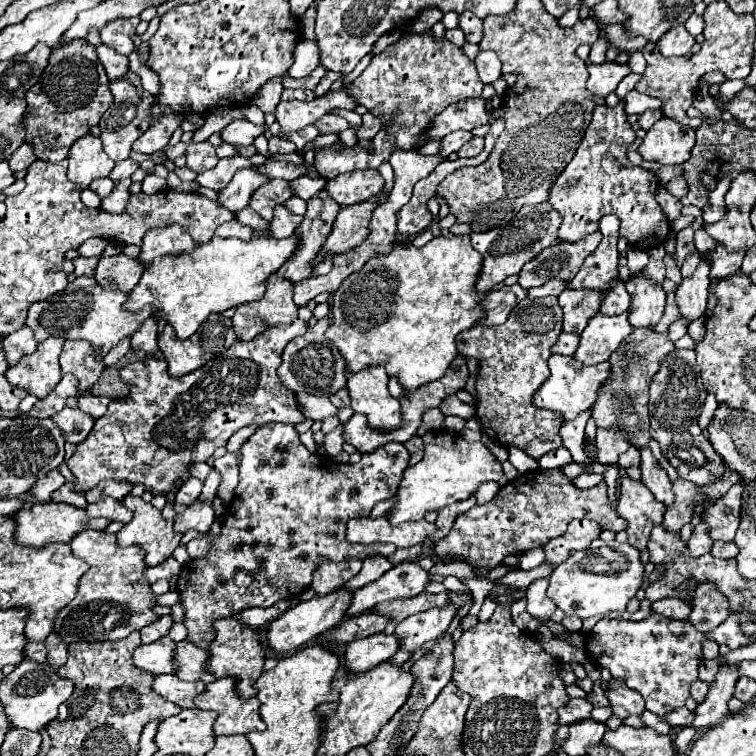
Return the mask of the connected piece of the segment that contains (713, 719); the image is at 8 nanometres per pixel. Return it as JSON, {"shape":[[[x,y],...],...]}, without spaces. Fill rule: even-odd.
{"shape":[[[723,663],[719,667],[719,673],[715,675],[713,683],[709,685],[709,693],[705,701],[701,701],[695,709],[695,719],[693,725],[697,731],[703,731],[711,725],[717,725],[721,719],[729,715],[727,701],[733,697],[733,687],[739,679],[737,665],[733,663]]]}

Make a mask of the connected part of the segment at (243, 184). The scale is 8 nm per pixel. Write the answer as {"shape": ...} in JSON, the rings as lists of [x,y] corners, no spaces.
{"shape":[[[247,167],[247,169],[241,169],[239,173],[235,173],[235,177],[231,179],[231,183],[227,185],[227,189],[219,191],[219,203],[229,209],[231,213],[239,211],[239,209],[245,209],[249,205],[249,197],[251,193],[267,183],[269,179],[265,175],[261,175],[257,171],[257,167]]]}

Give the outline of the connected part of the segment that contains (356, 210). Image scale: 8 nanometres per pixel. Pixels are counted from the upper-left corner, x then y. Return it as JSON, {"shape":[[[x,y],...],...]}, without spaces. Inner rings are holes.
{"shape":[[[383,189],[377,195],[369,197],[367,201],[343,207],[333,223],[333,231],[329,233],[323,249],[319,251],[317,259],[311,261],[311,265],[321,263],[329,253],[331,255],[347,253],[355,249],[357,245],[361,245],[369,235],[369,221],[371,221],[373,211],[381,203],[381,197],[383,197]]]}

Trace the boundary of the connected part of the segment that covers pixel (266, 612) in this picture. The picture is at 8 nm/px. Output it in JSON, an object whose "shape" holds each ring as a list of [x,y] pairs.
{"shape":[[[279,601],[279,603],[275,603],[273,607],[267,607],[267,609],[245,609],[245,611],[239,613],[239,619],[247,621],[247,625],[251,625],[251,627],[263,629],[269,621],[283,615],[289,607],[291,607],[291,601]]]}

